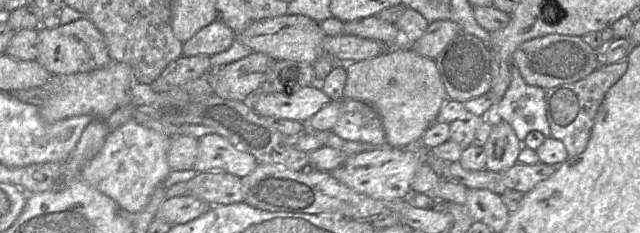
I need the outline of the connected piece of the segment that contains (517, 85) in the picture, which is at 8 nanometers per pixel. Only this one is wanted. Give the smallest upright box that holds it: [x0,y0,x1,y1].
[497,66,551,146]

